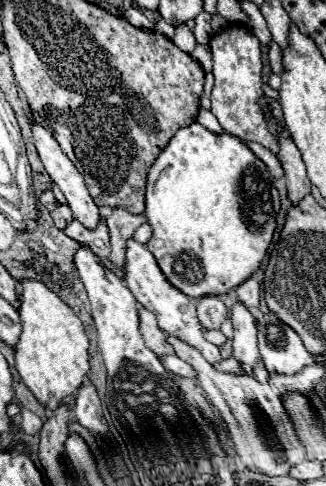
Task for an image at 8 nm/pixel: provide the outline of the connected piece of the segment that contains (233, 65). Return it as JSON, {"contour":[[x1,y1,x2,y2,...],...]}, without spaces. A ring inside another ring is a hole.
{"contour":[[226,26,210,40,212,60,214,60,214,88,212,88,212,114,218,118,224,132,242,138,254,140,266,146,270,152,278,154,280,138,288,138,290,132,282,128,278,134,268,130,266,112,260,106,260,100,266,98,262,90,262,52,260,42,252,30,242,26]]}

